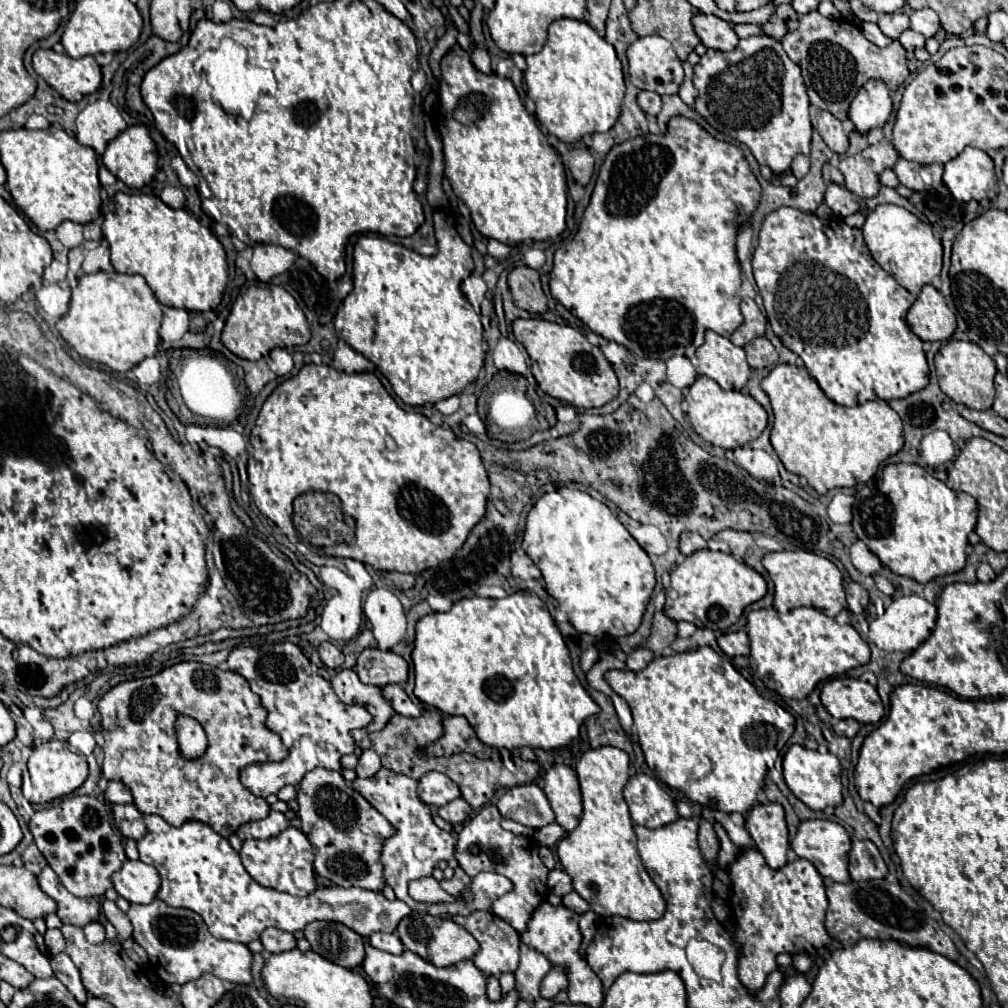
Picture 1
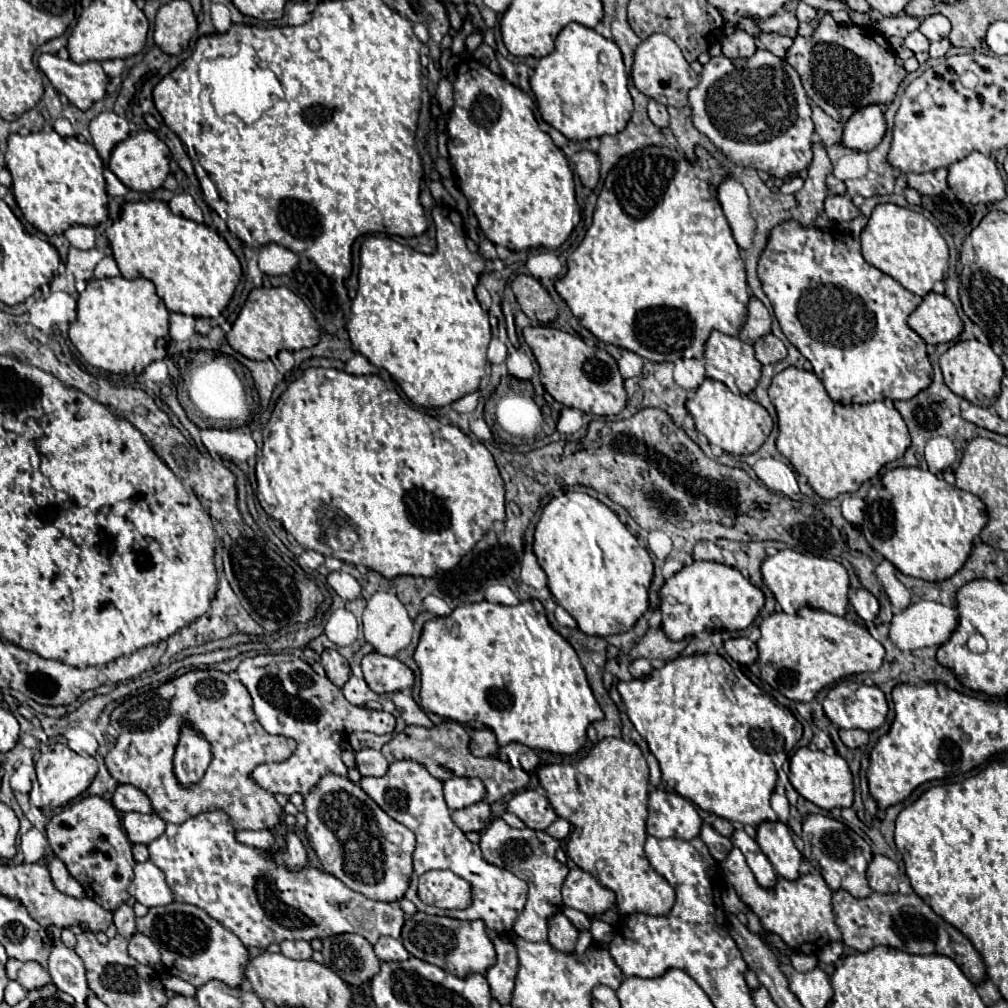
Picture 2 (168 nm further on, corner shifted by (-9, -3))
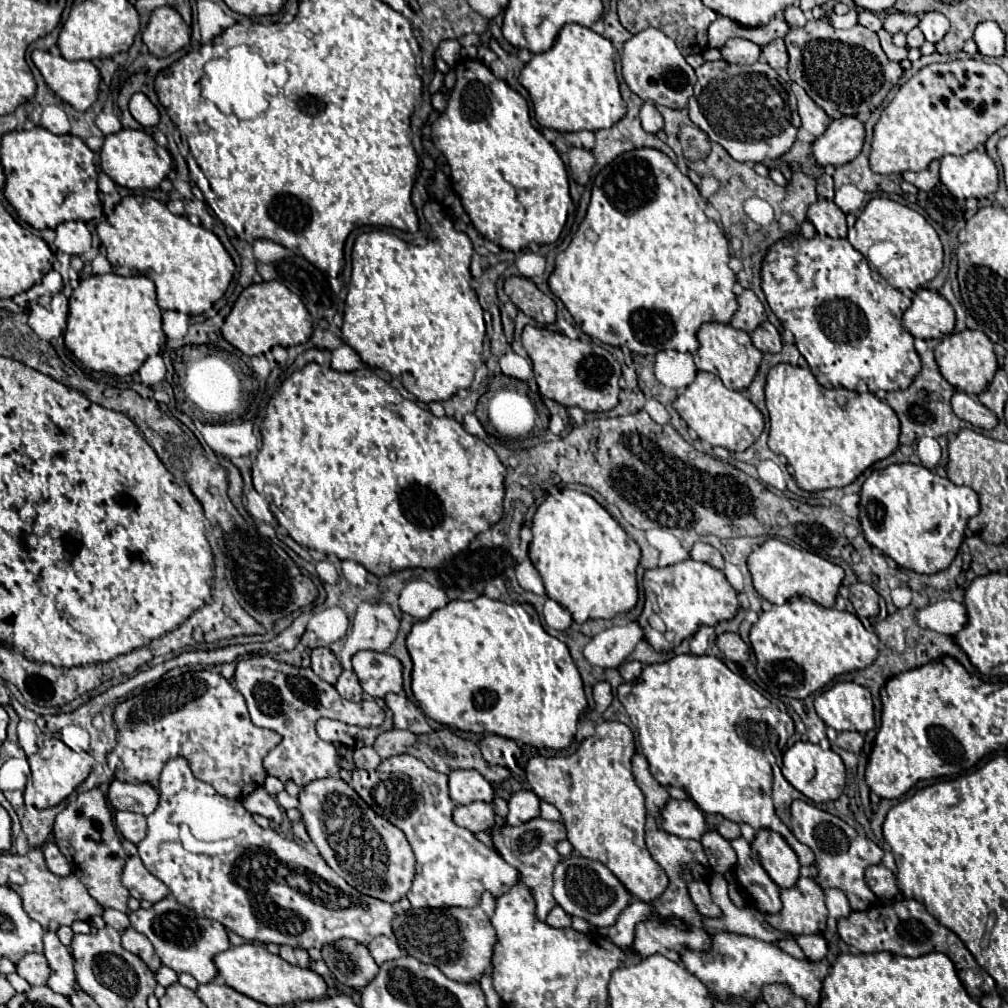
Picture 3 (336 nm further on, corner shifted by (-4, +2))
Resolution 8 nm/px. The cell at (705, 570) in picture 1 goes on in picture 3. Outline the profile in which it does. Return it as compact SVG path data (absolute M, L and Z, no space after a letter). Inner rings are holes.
M687 558L673 566L647 570L643 576L642 586L647 600L645 600L645 608L639 616L639 624L645 632L645 638L651 642L651 646L655 650L669 650L669 642L665 638L661 638L663 634L653 630L647 622L651 612L655 612L655 604L659 608L657 614L665 622L667 630L673 630L677 634L675 644L679 644L687 636L695 634L701 626L715 626L723 620L735 618L739 612L739 592L727 582L725 574L709 564L695 562L693 558Z

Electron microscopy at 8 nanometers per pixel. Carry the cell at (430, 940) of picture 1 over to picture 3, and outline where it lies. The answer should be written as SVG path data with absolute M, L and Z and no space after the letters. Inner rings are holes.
M483 894L481 904L475 908L411 908L393 920L393 932L399 946L409 956L415 956L425 964L439 966L451 980L473 982L491 970L493 946L497 942L491 926L493 910L495 898L491 898L491 894Z

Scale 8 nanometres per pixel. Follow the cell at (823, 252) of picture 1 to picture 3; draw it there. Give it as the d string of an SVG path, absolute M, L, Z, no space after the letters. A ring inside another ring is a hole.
M791 234L777 240L761 264L761 288L765 298L783 324L795 336L797 350L809 362L809 368L823 388L845 388L853 392L893 392L905 390L921 370L913 336L901 326L903 312L911 306L911 298L893 288L881 274L869 268L869 262L857 252L849 240L817 234L805 238Z

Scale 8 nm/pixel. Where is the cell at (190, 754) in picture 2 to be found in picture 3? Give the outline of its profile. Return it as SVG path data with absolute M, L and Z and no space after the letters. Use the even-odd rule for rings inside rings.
M175 756L165 764L161 772L159 796L161 800L157 810L147 816L147 836L137 844L137 848L145 868L169 888L169 894L179 904L221 922L227 930L233 930L245 940L259 940L263 944L273 942L307 950L311 946L321 948L339 938L353 938L365 946L381 934L393 938L391 922L395 912L389 902L363 896L339 874L335 874L319 854L311 854L303 846L295 844L295 840L283 838L271 828L263 830L257 826L239 800L229 800L217 794L213 786L197 780L189 768L187 758ZM181 824L189 826L191 846L183 844Z

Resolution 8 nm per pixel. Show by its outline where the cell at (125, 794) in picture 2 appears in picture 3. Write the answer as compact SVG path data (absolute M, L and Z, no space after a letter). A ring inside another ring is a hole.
M113 780L107 794L115 810L129 810L149 816L159 804L159 792L149 784L127 784Z

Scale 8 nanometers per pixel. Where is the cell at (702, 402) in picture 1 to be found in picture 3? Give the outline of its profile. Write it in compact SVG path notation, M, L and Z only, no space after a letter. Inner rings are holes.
M697 372L695 380L677 396L673 406L701 440L709 442L711 446L723 446L731 452L747 450L759 438L765 426L759 408L741 392L723 386L721 378L711 372Z

